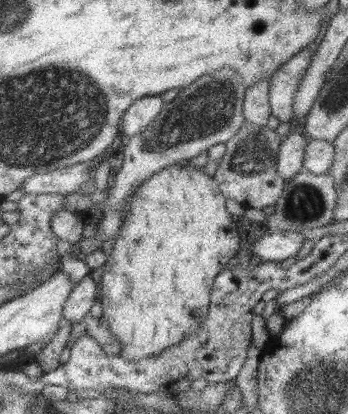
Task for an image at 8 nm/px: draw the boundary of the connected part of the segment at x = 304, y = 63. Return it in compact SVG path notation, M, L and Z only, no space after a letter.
M309 48L295 54L273 75L268 88L271 112L280 122L289 122L294 118L294 98L312 62Z

